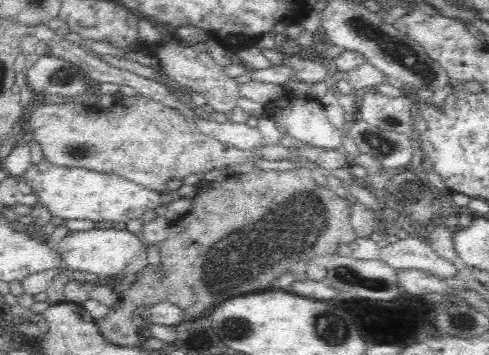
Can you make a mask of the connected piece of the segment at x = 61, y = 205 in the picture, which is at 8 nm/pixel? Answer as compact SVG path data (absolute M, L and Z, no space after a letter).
M44 158L30 166L21 178L36 194L37 203L48 209L51 217L60 217L64 221L90 219L127 223L130 219L140 219L144 211L154 210L161 205L160 194L118 175L104 174L82 167L61 167Z

